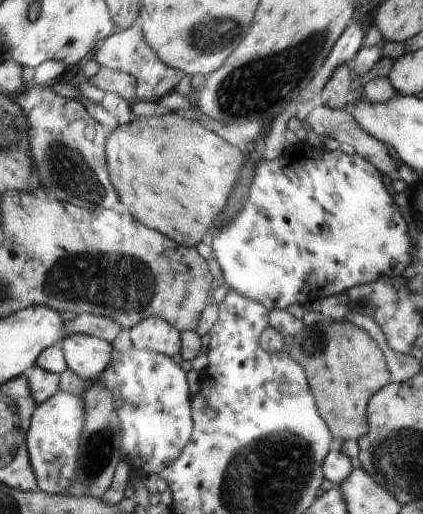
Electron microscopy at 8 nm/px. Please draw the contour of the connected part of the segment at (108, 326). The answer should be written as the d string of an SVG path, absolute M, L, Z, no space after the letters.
M78 314L73 321L66 321L66 335L78 332L103 338L104 341L112 342L120 333L122 326L104 316L94 314Z

